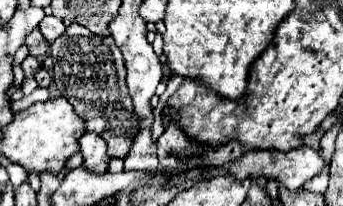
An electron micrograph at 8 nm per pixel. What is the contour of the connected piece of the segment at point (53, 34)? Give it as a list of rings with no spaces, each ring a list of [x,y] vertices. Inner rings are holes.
[[[45,16],[41,26],[39,26],[39,30],[41,30],[43,38],[51,44],[57,36],[61,36],[65,32],[65,24],[59,18],[55,18],[55,16]]]

